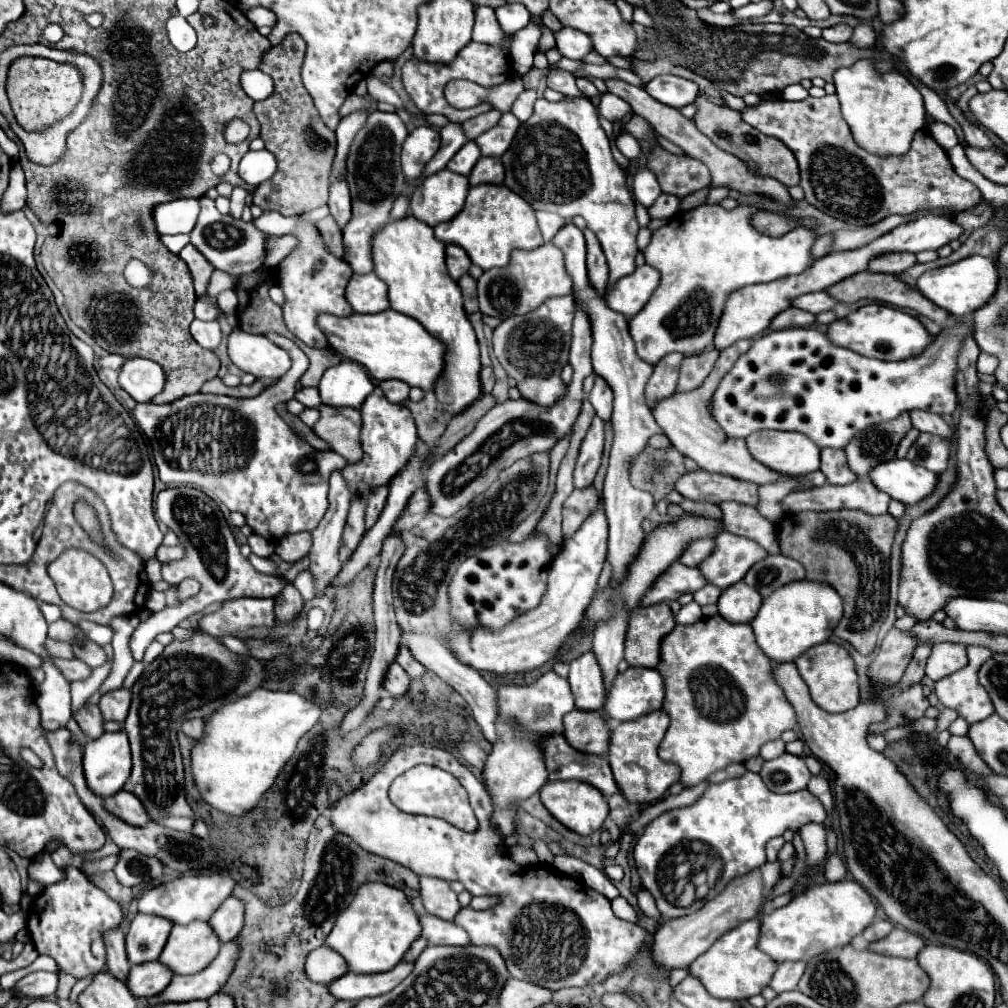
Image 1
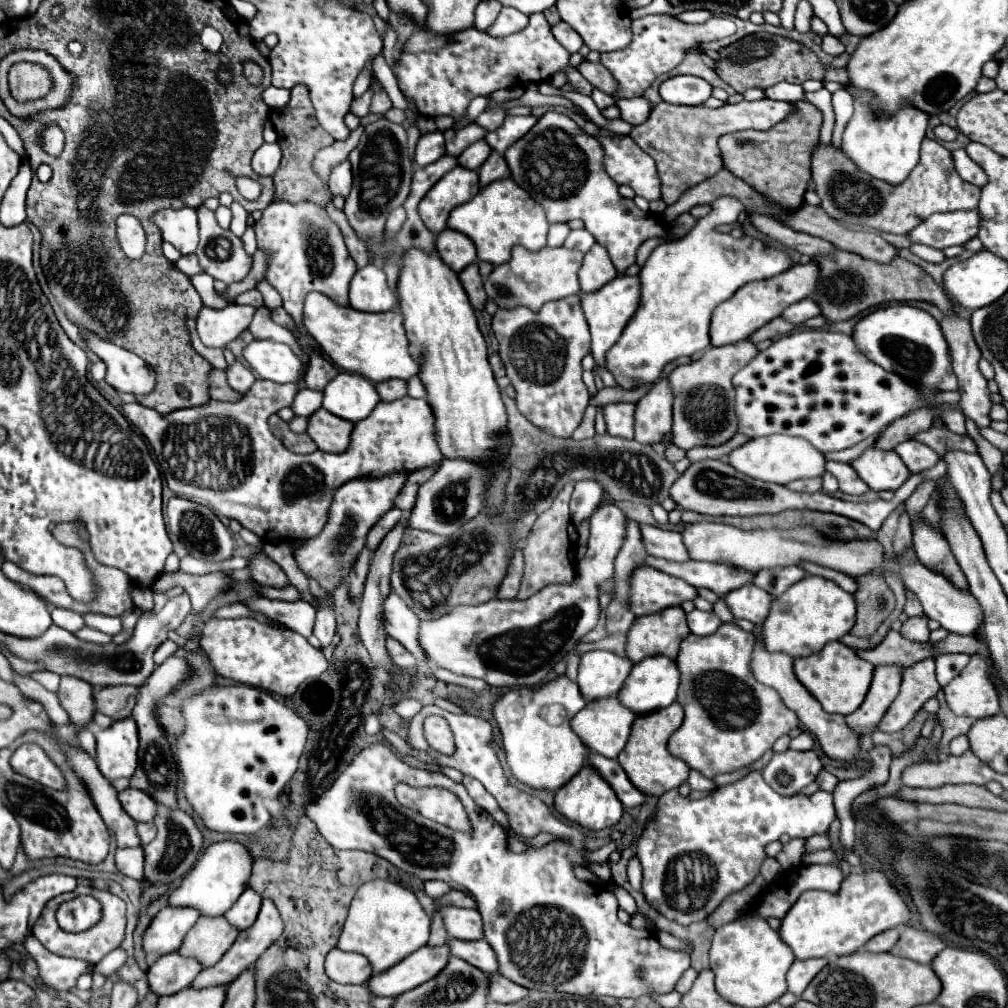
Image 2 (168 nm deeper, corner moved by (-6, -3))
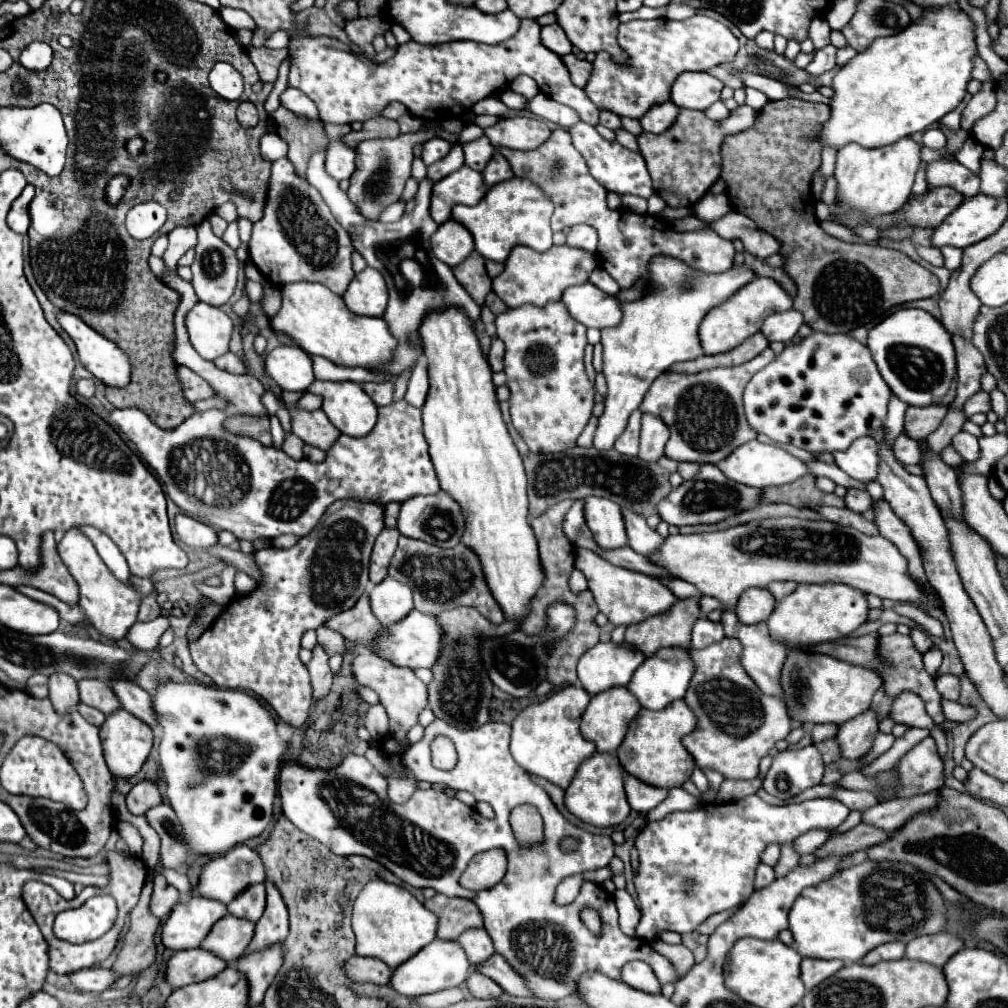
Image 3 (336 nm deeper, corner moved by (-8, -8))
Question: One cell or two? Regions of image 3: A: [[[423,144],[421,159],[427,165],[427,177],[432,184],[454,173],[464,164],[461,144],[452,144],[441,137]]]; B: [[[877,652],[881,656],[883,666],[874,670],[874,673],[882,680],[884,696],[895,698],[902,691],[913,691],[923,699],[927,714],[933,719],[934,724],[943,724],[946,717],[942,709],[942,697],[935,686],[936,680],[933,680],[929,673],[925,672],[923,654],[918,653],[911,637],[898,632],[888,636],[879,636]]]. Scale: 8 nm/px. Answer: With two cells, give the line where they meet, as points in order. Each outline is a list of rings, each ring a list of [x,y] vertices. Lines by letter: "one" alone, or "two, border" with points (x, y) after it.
A: two, border (452, 144), (444, 156), (427, 165)
B: one

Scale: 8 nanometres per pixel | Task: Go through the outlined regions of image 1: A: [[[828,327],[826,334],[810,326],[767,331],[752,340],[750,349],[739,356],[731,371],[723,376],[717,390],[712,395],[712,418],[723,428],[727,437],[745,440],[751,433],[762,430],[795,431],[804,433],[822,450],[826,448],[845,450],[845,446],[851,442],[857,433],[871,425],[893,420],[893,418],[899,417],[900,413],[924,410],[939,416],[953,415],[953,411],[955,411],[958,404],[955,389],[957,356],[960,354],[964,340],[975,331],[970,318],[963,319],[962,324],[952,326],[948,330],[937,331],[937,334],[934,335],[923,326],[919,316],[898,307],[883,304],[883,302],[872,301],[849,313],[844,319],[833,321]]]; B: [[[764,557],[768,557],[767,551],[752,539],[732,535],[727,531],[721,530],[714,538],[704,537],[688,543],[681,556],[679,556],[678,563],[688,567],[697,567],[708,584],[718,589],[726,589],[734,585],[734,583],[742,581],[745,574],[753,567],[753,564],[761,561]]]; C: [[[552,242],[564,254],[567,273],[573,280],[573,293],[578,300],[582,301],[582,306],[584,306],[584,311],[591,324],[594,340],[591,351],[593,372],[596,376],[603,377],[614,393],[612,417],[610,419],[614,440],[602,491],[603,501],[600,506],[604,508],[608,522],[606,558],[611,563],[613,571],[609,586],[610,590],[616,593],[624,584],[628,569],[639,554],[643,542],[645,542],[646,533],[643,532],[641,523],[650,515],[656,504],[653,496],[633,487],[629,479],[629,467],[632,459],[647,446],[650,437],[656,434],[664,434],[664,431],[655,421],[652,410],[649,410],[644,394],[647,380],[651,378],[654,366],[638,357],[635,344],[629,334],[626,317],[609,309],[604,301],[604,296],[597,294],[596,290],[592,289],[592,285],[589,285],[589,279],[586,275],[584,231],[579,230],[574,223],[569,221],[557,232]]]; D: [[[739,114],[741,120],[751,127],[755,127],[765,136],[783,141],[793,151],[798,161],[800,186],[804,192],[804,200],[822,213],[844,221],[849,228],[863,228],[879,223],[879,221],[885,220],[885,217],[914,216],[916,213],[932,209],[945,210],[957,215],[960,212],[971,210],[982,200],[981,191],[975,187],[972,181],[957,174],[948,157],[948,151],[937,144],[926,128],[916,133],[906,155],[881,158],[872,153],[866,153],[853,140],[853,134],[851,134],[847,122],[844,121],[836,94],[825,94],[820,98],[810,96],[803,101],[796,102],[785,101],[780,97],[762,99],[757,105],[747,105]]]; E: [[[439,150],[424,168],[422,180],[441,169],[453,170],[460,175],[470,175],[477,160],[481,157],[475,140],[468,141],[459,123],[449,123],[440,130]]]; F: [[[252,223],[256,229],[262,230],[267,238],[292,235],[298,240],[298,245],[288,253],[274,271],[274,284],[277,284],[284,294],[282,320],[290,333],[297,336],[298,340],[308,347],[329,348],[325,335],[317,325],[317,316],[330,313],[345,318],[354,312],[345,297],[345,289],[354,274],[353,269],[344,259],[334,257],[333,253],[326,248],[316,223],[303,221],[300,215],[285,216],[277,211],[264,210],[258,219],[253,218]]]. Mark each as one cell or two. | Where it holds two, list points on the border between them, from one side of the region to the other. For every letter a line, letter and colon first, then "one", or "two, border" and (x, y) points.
A: two, border (826, 333), (841, 346), (883, 360), (916, 356), (928, 347), (935, 335)
B: two, border (714, 538), (712, 550), (697, 567)
C: one
D: one
E: two, border (467, 139), (448, 161), (445, 165), (446, 167)
F: one

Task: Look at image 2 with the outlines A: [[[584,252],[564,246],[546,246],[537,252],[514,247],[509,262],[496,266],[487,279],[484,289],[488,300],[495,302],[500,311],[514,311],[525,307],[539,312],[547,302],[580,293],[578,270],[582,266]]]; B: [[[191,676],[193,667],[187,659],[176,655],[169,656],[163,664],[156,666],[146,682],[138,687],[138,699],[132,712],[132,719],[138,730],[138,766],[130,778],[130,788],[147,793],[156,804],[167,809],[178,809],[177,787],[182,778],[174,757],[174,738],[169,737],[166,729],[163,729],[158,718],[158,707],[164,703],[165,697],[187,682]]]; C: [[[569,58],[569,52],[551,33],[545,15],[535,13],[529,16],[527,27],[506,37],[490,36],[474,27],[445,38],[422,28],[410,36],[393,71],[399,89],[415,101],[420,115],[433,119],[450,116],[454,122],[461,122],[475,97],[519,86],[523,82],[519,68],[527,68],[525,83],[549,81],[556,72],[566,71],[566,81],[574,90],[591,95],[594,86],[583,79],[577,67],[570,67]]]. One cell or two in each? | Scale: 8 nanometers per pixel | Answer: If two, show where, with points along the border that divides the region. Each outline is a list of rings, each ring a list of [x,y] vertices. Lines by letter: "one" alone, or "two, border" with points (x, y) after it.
A: one
B: one
C: one

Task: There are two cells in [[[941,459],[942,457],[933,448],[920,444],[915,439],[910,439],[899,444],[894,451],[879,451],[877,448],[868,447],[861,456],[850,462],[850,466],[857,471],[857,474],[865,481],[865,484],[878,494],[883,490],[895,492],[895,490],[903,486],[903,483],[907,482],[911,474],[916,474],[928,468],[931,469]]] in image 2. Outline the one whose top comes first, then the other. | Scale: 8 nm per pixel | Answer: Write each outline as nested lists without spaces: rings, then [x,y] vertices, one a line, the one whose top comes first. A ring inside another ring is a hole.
[[[915,439],[906,440],[895,447],[894,452],[899,454],[907,468],[911,469],[912,474],[933,468],[941,461],[942,457],[925,444],[920,444]]]
[[[874,447],[864,450],[861,456],[850,462],[850,466],[877,494],[883,490],[895,492],[912,474],[897,452],[879,451]]]

